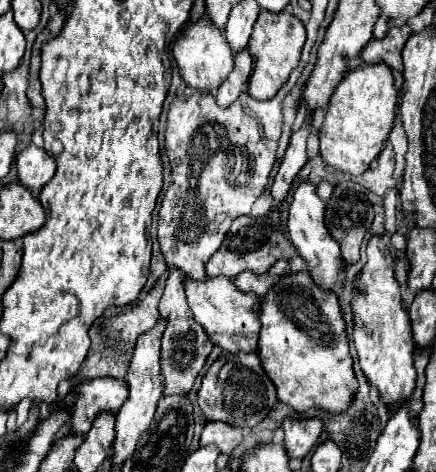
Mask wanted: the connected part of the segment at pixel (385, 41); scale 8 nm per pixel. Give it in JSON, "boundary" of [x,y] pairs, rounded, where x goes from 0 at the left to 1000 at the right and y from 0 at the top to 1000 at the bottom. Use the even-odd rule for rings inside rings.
{"boundary":[[[899,55],[881,81],[853,81],[839,102],[826,114],[830,131],[881,131],[904,148],[922,148],[917,140],[917,114],[927,102],[927,89],[945,72],[940,55]]]}

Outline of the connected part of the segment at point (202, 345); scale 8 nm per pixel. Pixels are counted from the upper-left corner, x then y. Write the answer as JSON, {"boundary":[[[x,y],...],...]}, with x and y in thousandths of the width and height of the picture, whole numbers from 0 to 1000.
{"boundary":[[[394,572],[381,593],[376,627],[367,636],[367,674],[376,674],[381,682],[381,695],[372,708],[372,754],[367,754],[367,775],[376,797],[376,839],[390,839],[390,835],[427,839],[436,822],[445,818],[445,805],[454,788],[463,784],[477,750],[491,737],[477,708],[468,708],[468,695],[440,674],[440,661],[431,657],[427,623],[422,623],[422,585],[427,581],[417,572]]]}

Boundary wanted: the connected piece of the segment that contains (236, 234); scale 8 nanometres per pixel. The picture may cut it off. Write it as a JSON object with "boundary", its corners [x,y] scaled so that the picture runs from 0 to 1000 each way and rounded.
{"boundary":[[[550,458],[532,470],[532,483],[518,496],[505,530],[477,551],[472,581],[477,585],[514,581],[518,589],[537,589],[560,572],[583,572],[592,581],[606,581],[610,572],[619,572],[624,555],[670,551],[674,542],[683,542],[679,525],[661,508],[651,508],[651,500],[638,500],[638,475],[619,475],[619,458],[601,462]]]}

